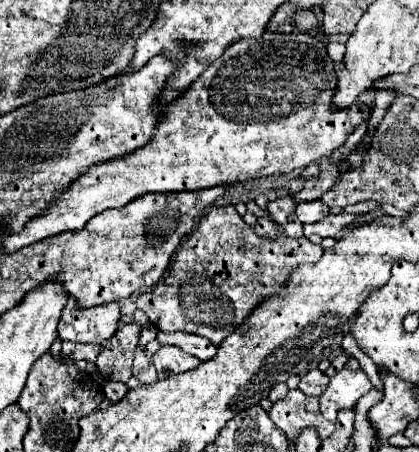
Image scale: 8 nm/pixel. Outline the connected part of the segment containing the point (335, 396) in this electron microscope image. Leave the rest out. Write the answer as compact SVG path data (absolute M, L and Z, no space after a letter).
M343 366L327 384L325 392L319 398L321 414L335 422L337 412L343 408L353 408L357 400L371 390L371 382L367 374L359 370L351 370L349 366Z

